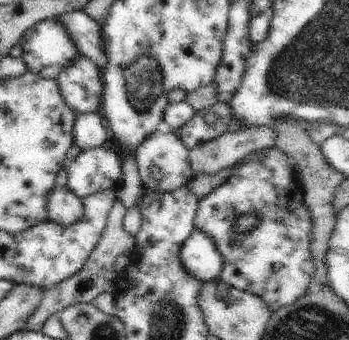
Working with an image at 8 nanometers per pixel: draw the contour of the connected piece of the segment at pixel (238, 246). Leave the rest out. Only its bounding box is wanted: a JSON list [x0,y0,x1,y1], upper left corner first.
[193,146,315,312]

